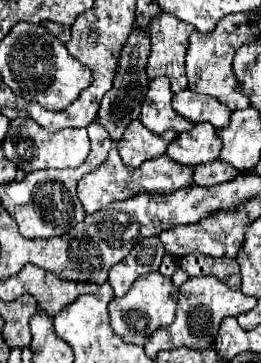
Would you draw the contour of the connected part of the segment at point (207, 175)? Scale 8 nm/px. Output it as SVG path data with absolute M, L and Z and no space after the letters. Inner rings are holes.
M215 159L215 161L209 161L209 163L203 163L203 165L197 165L195 167L195 185L201 185L201 187L211 187L211 185L217 185L217 183L225 183L225 181L233 181L235 177L243 175L245 171L239 171L235 169L233 165L225 163L223 159Z

